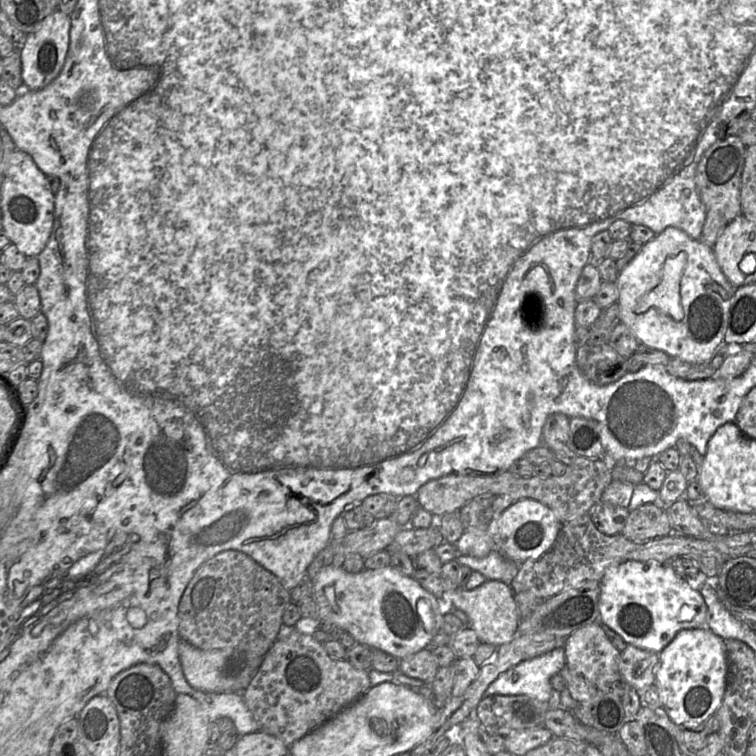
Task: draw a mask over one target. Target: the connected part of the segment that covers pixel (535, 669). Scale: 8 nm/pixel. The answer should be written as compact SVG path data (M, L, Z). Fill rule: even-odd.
M557 647L547 653L524 660L501 673L485 690L484 696L490 695L527 695L543 702L550 703L551 707L562 707L572 711L578 702L572 698L566 688L560 693L554 692L551 686L553 675L561 672L566 665L563 647Z

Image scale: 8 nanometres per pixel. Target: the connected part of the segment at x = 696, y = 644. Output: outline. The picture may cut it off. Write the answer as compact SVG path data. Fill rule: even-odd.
M706 626L680 630L659 653L655 685L662 707L676 725L703 723L719 709L726 688L724 639Z

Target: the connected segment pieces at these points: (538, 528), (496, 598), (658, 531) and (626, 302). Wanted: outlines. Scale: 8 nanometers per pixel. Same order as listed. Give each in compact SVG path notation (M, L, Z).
M521 499L515 500L497 519L493 519L487 530L493 538L493 548L508 559L522 563L546 553L554 545L561 524L562 521L547 505L532 499Z
M486 580L472 590L459 589L452 594L454 606L466 613L470 628L479 640L496 647L509 643L519 625L519 612L510 586L500 580Z
M659 503L644 504L629 513L622 534L635 542L645 542L673 532L665 507Z
M667 227L642 246L639 253L619 273L616 279L621 321L634 333L639 342L691 364L711 359L724 343L728 313L734 295L733 287L719 267L713 247L693 239L684 231Z

